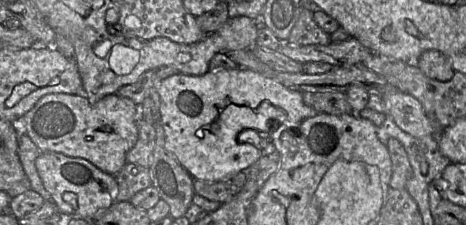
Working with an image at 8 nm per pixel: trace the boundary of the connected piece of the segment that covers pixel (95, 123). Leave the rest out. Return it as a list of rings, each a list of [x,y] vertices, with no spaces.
[[[51,93],[39,99],[18,125],[41,152],[84,158],[103,172],[116,175],[127,163],[126,154],[138,140],[137,122],[140,119],[141,107],[117,94],[107,95],[91,105],[80,95]]]

